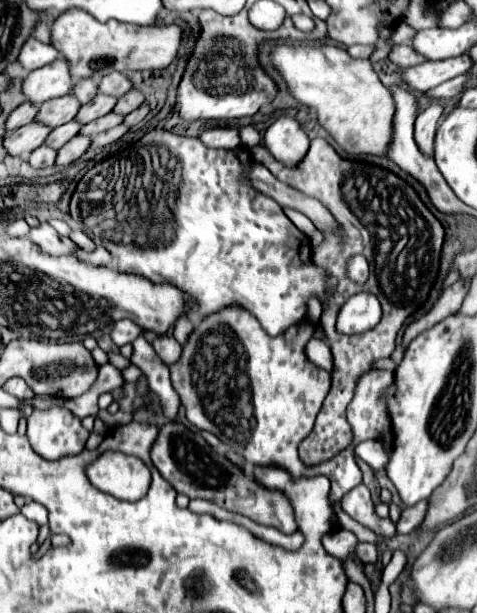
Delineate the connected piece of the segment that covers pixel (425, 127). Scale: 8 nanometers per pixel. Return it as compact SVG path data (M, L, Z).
M431 104L415 120L415 140L421 148L421 152L427 152L429 156L433 154L433 136L435 136L437 122L439 122L441 114L443 114L443 106Z

